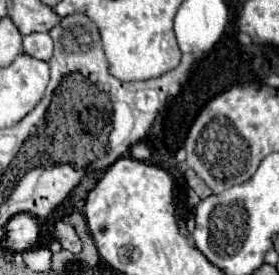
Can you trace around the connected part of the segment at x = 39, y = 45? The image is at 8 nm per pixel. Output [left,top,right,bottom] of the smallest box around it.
[24,33,52,61]

